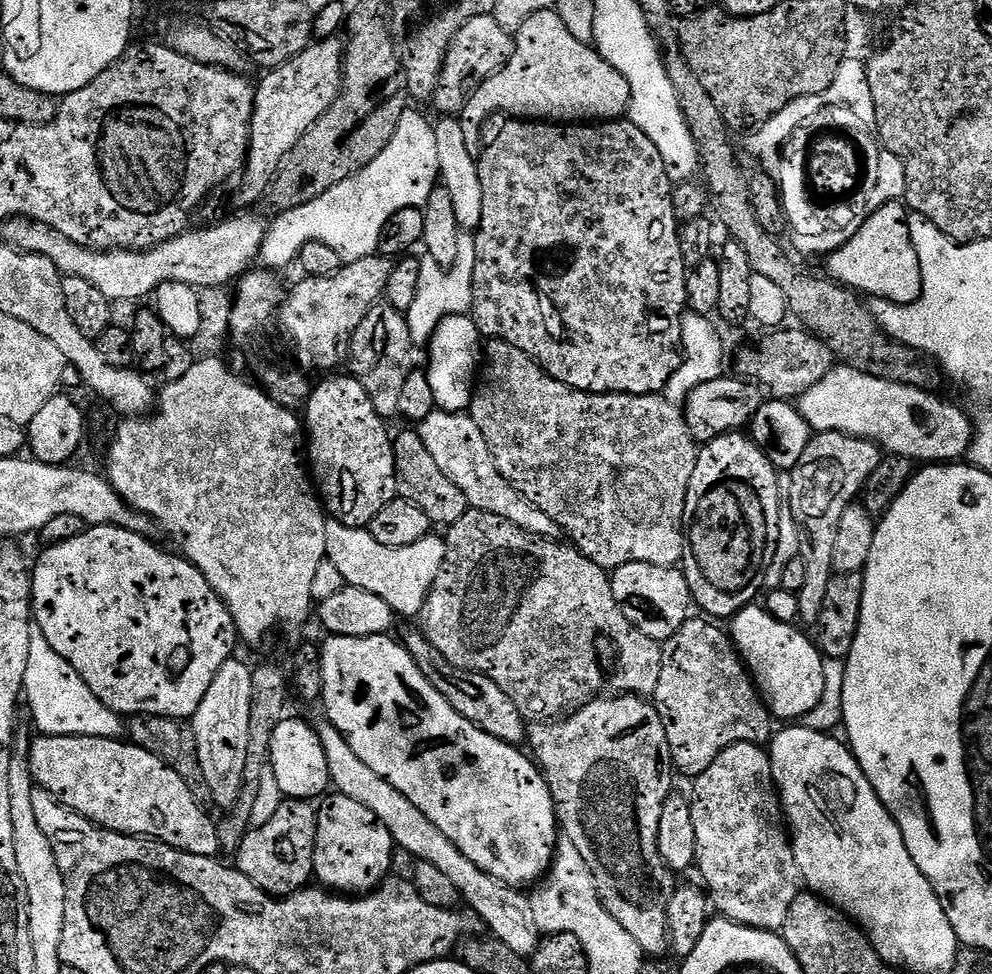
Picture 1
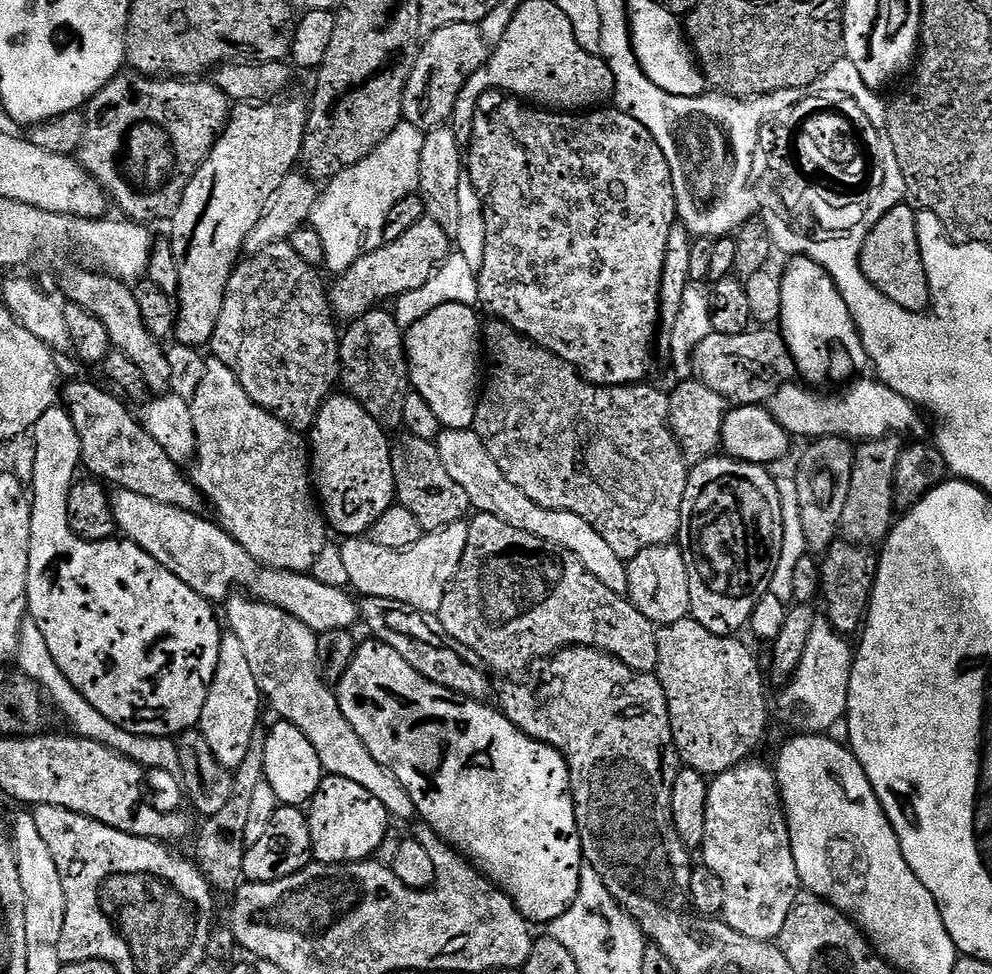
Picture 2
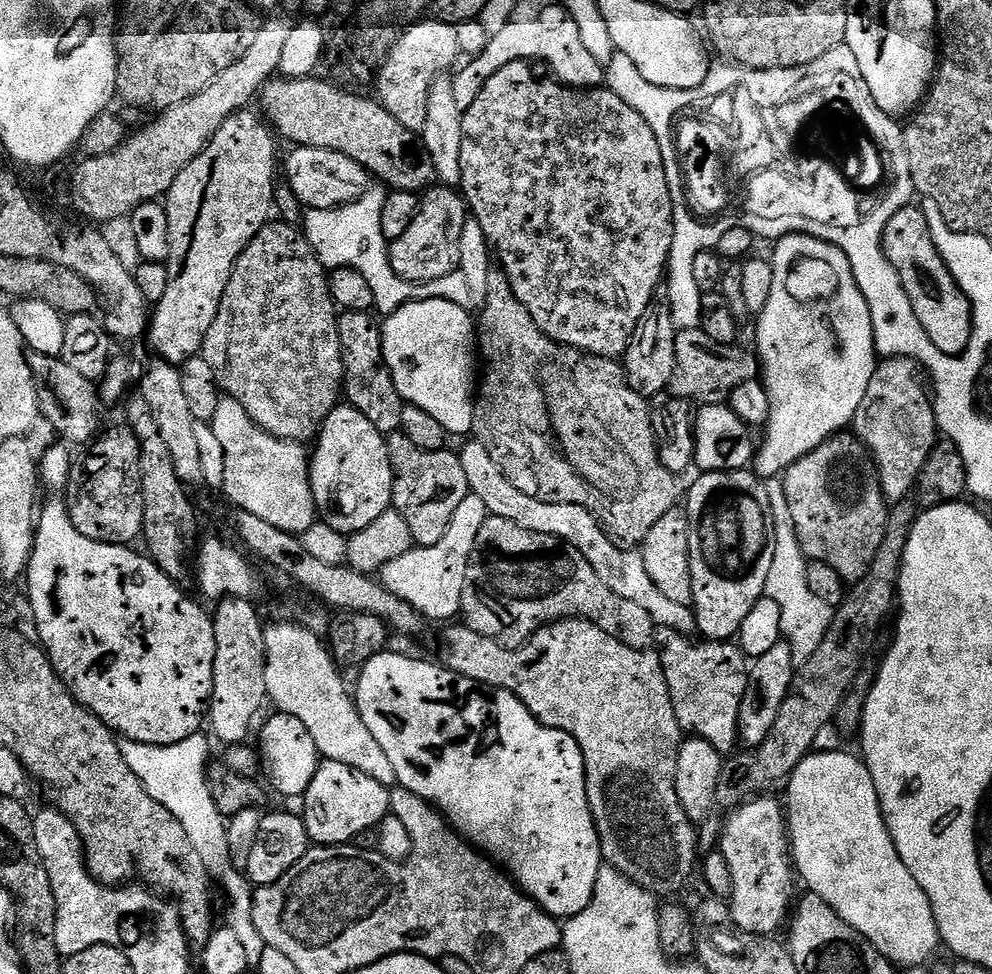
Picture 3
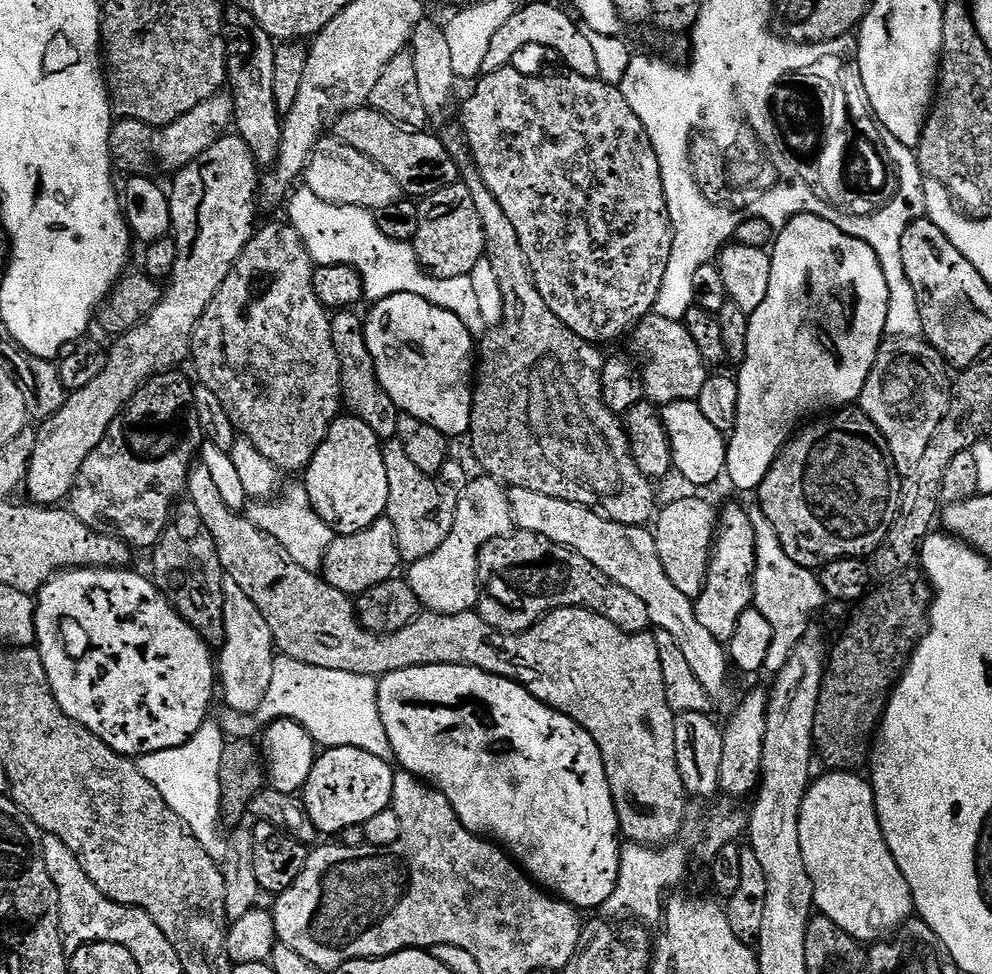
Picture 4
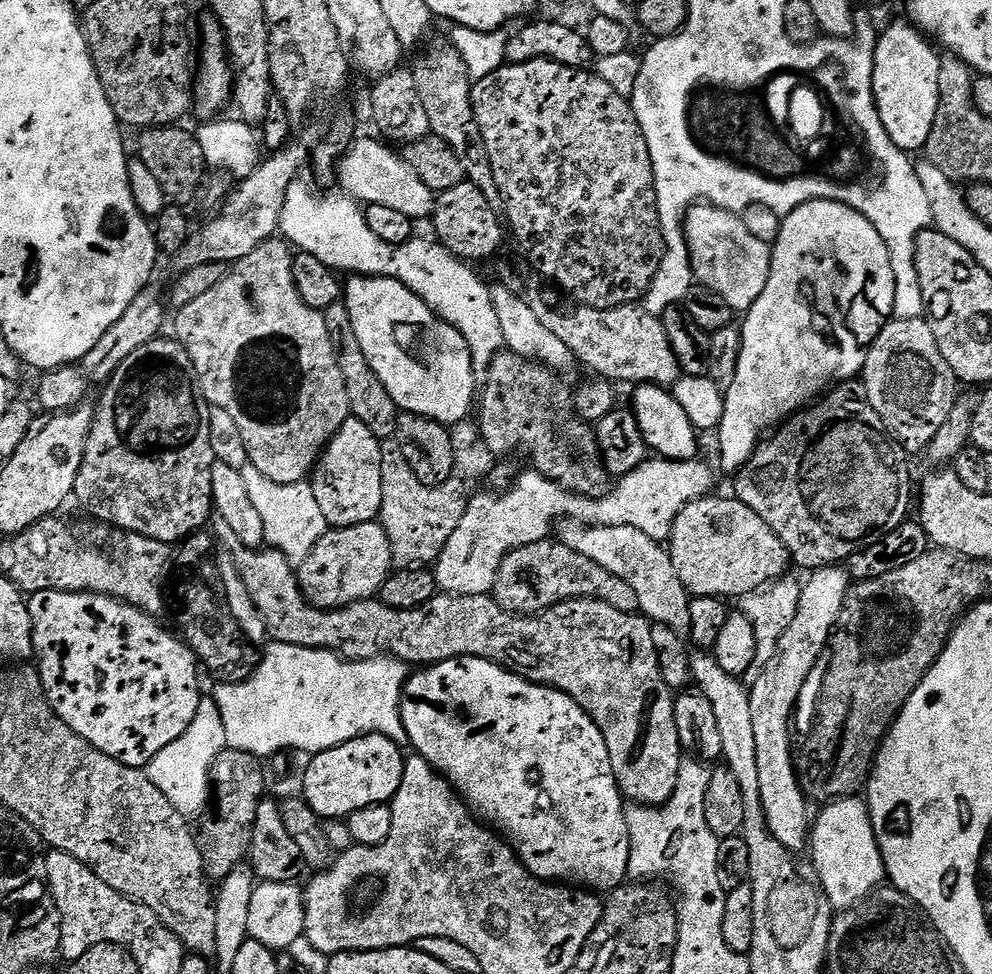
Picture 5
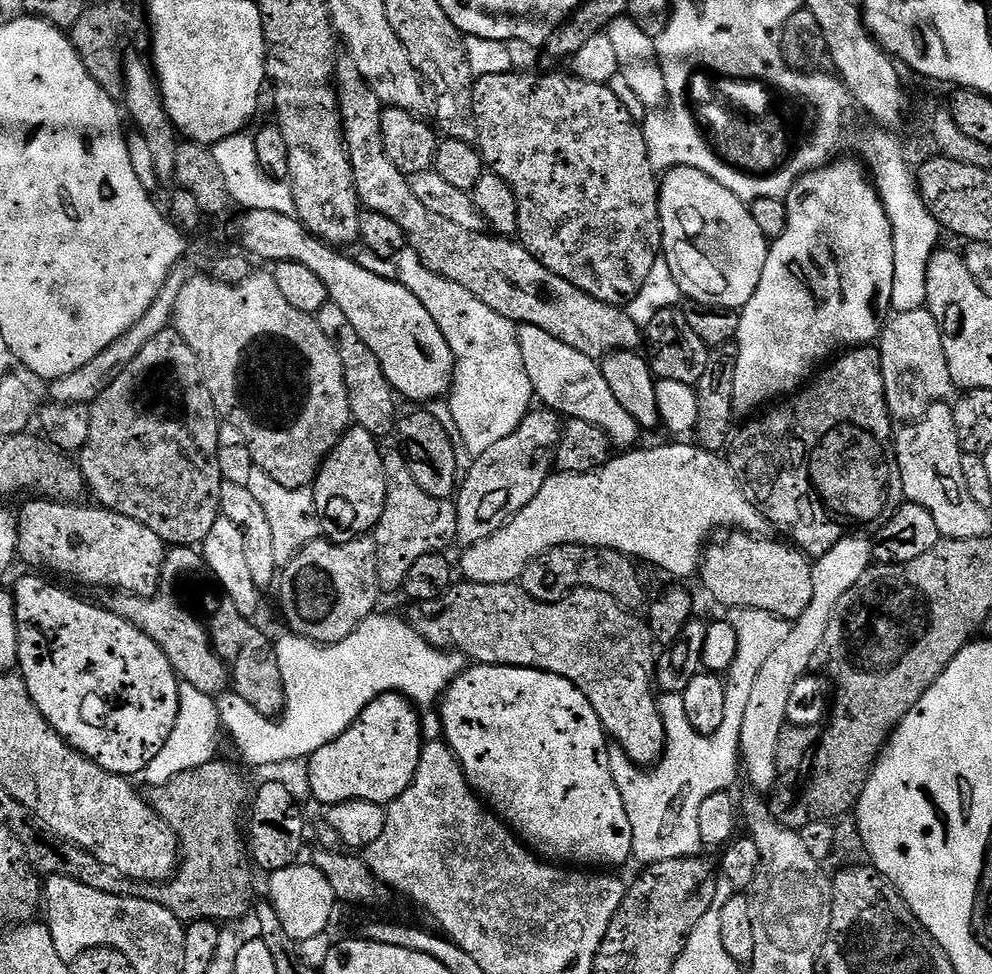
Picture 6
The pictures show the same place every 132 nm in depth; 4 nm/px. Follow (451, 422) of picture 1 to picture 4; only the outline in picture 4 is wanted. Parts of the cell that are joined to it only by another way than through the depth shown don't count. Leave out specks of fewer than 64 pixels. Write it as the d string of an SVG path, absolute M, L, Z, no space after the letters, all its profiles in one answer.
M508 488L507 494L512 507L512 522L519 531L550 538L550 542L558 542L582 554L582 558L586 558L586 562L594 562L594 566L598 566L606 578L614 578L618 586L626 586L626 590L638 594L638 598L646 602L646 610L650 610L652 624L659 631L670 634L670 638L674 638L682 650L690 670L694 670L694 678L702 682L709 701L727 698L730 657L725 645L709 634L702 622L698 622L693 597L682 594L682 590L670 582L666 570L662 570L656 537L647 527L619 524L583 508L581 504L550 498L546 494L534 494L534 490Z

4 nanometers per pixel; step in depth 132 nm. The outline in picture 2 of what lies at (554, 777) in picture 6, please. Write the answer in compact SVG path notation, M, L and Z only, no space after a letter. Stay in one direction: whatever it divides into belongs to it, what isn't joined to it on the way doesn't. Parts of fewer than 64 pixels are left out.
M375 638L369 639L369 641L369 644L361 643L357 647L350 666L344 672L344 677L340 679L338 687L335 689L336 701L340 703L340 709L346 722L350 722L350 726L354 726L354 734L358 734L358 738L362 738L366 750L370 750L370 754L374 754L376 761L383 768L392 771L394 778L398 778L398 782L402 782L406 794L410 794L410 798L414 802L419 819L424 819L421 821L427 827L433 828L461 856L469 857L471 863L475 864L497 888L501 888L512 899L514 906L522 913L529 925L547 926L562 914L566 914L566 910L574 902L580 889L580 869L585 867L586 861L578 834L578 822L574 818L570 770L564 756L558 749L552 748L548 744L540 744L522 730L518 730L514 726L514 722L510 722L504 717L504 713L500 711L499 707L492 705L491 708L491 703L483 700L469 700L467 696L459 696L456 692L451 692L430 682L425 676L418 674L418 670L414 670L414 666L410 666L410 662L406 662L406 658L402 658L402 654L398 654L398 650L390 650L390 646L380 643Z

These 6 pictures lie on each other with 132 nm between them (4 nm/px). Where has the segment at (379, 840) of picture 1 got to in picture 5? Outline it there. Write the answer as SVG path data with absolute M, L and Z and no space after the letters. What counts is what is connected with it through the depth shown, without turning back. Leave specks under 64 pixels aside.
M369 732L338 748L315 753L304 772L303 799L325 821L347 818L366 806L388 804L395 798L404 777L405 757L400 756L400 751L401 745L395 744L390 737Z

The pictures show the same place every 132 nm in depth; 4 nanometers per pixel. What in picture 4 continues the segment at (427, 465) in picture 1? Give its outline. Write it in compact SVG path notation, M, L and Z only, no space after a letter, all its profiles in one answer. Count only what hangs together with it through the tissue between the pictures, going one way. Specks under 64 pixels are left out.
M395 438L385 440L383 445L382 462L386 462L388 481L390 482L386 519L394 522L394 534L401 561L405 565L411 566L416 561L434 554L434 550L438 550L438 546L442 546L442 542L446 542L446 538L454 526L454 514L458 514L458 498L462 498L462 490L467 486L470 476L469 473L464 473L462 465L455 464L455 462L445 464L444 468L435 476L424 474L422 470L418 470L418 466L414 466L414 462L410 462L406 450L402 450L400 440Z

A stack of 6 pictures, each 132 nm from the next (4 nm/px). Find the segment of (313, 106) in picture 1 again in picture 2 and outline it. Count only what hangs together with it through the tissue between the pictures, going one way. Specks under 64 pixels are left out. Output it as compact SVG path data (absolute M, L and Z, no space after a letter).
M281 95L279 98L270 100L262 100L259 102L240 102L229 111L228 122L224 126L223 133L216 139L216 145L210 150L208 157L200 164L200 168L196 173L188 179L188 185L180 196L180 201L175 212L170 217L172 223L172 237L170 243L172 253L178 262L178 286L175 299L178 301L178 307L175 309L175 331L174 340L177 344L185 344L191 348L200 348L207 345L212 339L214 330L218 326L218 314L222 314L222 302L226 298L226 286L232 277L232 270L236 267L241 259L242 251L246 238L250 234L250 230L260 221L262 216L262 206L270 198L270 194L274 194L274 190L278 190L278 186L282 186L282 178L286 178L297 167L300 160L300 151L304 145L304 127L308 125L309 101L304 100L300 96Z

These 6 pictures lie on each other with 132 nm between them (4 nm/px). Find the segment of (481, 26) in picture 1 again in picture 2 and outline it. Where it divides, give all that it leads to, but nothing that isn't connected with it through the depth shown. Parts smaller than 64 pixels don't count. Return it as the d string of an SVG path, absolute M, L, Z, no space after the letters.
M447 24L437 32L427 33L400 94L398 107L403 119L421 130L447 125L468 76L484 65L489 55L490 46L477 25Z

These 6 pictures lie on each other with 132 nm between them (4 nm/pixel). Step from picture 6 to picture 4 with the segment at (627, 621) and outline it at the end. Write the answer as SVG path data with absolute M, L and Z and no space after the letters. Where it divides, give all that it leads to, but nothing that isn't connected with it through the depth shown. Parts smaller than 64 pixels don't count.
M198 462L188 472L189 503L197 507L214 546L218 546L218 558L224 567L224 575L234 578L242 586L246 598L262 610L266 626L270 626L272 643L283 655L322 670L342 670L346 674L362 674L377 678L394 670L417 668L427 664L465 664L486 670L495 676L505 676L521 684L534 698L546 706L566 714L582 730L594 738L602 754L602 766L606 766L606 778L614 798L616 813L620 819L620 834L625 841L645 846L663 846L673 843L684 824L684 800L686 793L682 774L678 774L674 726L677 713L666 702L666 686L662 686L662 658L658 654L658 642L651 631L623 632L610 618L594 614L585 608L559 608L543 616L532 628L509 634L499 632L480 617L479 611L462 614L441 614L421 611L402 630L379 636L366 629L356 619L353 597L342 590L334 590L323 575L302 570L290 553L282 547L278 538L270 538L266 530L258 530L247 515L230 510L222 499L222 490L214 483L214 477L204 463Z

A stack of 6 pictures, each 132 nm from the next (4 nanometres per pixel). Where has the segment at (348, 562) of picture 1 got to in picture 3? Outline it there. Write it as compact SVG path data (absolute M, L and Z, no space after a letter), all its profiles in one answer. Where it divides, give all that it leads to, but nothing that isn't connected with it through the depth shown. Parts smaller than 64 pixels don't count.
M469 494L462 498L458 510L450 518L450 526L446 530L446 538L429 548L413 546L402 558L394 558L384 567L382 583L395 596L402 598L421 617L432 620L448 620L461 615L460 603L466 582L468 556L474 550L474 542L478 538L478 530L482 530L482 522L488 520L490 513L482 498Z

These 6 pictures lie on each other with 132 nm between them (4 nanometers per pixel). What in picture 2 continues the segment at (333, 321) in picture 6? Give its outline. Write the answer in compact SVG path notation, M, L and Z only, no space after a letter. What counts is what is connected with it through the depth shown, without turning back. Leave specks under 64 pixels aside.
M373 310L347 325L348 333L340 340L339 383L343 391L378 422L385 430L403 429L402 409L406 394L410 391L408 378L408 355L404 352L405 333L398 326L391 311Z

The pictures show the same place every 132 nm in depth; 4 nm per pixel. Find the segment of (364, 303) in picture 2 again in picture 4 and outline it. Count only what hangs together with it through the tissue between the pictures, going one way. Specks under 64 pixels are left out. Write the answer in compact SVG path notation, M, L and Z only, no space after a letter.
M458 182L423 197L419 206L418 234L414 234L410 243L425 272L439 280L471 276L474 266L485 259L485 254L482 218L478 218L470 190L463 182Z

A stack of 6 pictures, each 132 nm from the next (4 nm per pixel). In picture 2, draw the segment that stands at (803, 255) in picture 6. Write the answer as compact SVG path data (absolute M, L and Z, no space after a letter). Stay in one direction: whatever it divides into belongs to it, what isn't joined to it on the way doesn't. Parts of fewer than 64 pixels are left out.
M798 256L787 262L788 269L780 276L782 314L778 328L796 363L799 379L812 386L820 386L816 384L824 384L827 380L843 385L857 375L855 372L860 367L868 364L854 318L850 318L850 310L834 278L830 278L821 264L808 256Z

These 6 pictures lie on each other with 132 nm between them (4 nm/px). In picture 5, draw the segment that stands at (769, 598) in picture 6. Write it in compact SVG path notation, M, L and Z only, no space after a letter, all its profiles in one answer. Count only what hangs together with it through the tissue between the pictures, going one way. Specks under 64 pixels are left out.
M706 495L683 508L666 541L674 570L678 573L678 578L682 578L682 586L686 586L689 597L739 598L760 591L773 580L781 579L787 573L784 571L790 568L790 557L786 546L776 537L774 530L770 530L770 526L766 526L766 522L762 522L762 518L758 518L758 514L754 514L754 510L750 510L750 506L746 506L741 500L727 500L724 496L716 495Z

